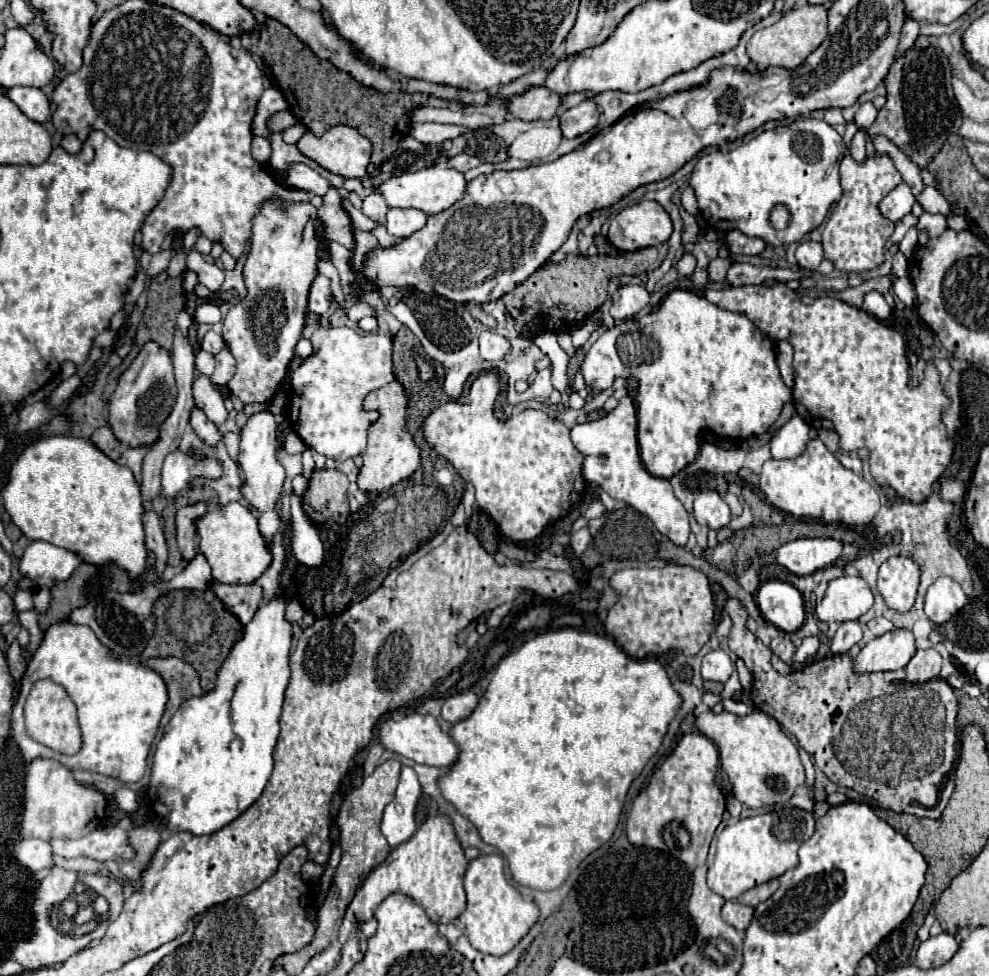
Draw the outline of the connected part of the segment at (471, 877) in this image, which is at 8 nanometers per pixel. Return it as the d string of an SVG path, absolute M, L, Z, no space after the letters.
M483 854L471 860L463 884L467 892L467 910L461 914L461 922L465 924L469 942L479 952L505 956L505 952L509 952L537 922L537 904L523 900L523 896L507 882L503 872L503 858L499 854Z

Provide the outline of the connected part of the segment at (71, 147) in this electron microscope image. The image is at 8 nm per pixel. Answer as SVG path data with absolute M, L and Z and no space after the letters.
M75 135L64 136L61 141L61 146L70 154L80 152L82 143Z

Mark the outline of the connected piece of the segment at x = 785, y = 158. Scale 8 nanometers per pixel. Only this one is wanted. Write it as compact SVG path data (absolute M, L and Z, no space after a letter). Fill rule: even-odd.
M803 118L789 126L765 130L731 152L717 150L699 158L689 184L695 190L703 220L713 230L739 228L745 236L761 238L779 248L801 242L825 222L831 206L839 202L839 162L845 150L841 136L827 122ZM777 204L783 204L791 216L783 230L771 226L771 210Z

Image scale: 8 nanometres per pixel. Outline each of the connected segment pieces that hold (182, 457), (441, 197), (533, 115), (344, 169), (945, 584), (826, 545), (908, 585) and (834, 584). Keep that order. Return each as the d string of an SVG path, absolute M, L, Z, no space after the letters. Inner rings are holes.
M179 450L169 452L169 456L163 462L163 496L173 496L179 490L183 490L191 478L205 476L205 478L219 478L221 476L221 464L211 458L201 456L187 456Z
M425 168L419 172L405 172L401 176L393 176L389 180L385 180L377 192L385 198L389 208L417 208L421 212L425 212L427 216L439 214L443 210L447 210L451 204L455 204L463 194L465 194L465 178L461 172L451 170L451 168Z
M541 86L531 88L525 96L513 96L507 106L511 116L519 120L551 120L561 106L561 96Z
M333 126L329 128L321 138L311 134L309 130L299 138L297 148L303 156L315 160L321 168L339 174L343 178L363 178L367 172L369 156L372 154L372 144L365 136L361 136L355 128L351 126Z
M941 576L929 586L925 594L925 614L933 624L943 624L963 606L967 606L967 602L969 598L963 594L957 582L947 576Z
M799 538L777 550L777 562L795 576L809 576L831 566L843 554L843 544L833 538Z
M895 556L881 564L877 588L889 608L907 612L917 596L919 566L909 556Z
M841 576L831 580L827 592L817 606L821 622L847 622L859 620L873 606L873 592L863 578Z

